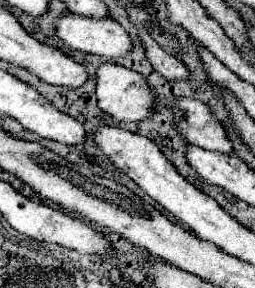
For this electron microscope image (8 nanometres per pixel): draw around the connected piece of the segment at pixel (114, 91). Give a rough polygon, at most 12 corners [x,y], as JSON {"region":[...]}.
{"region":[[118,64],[96,72],[98,106],[120,122],[154,114],[146,78]]}

